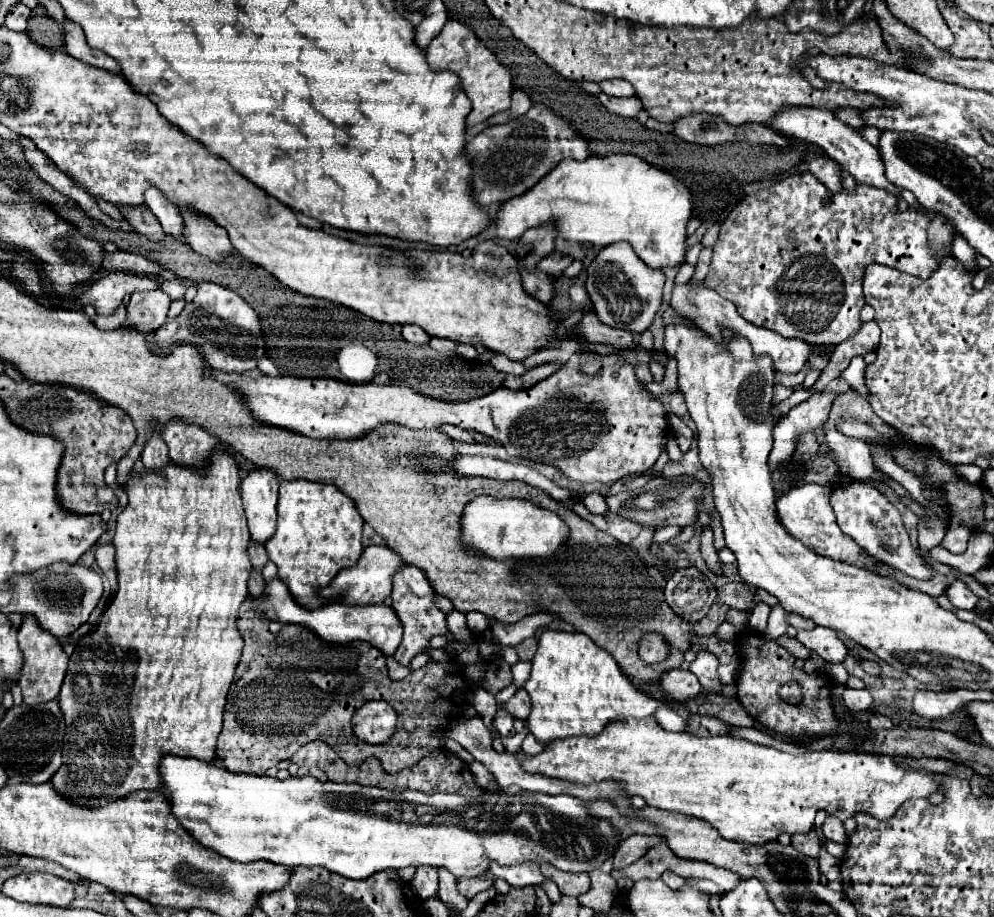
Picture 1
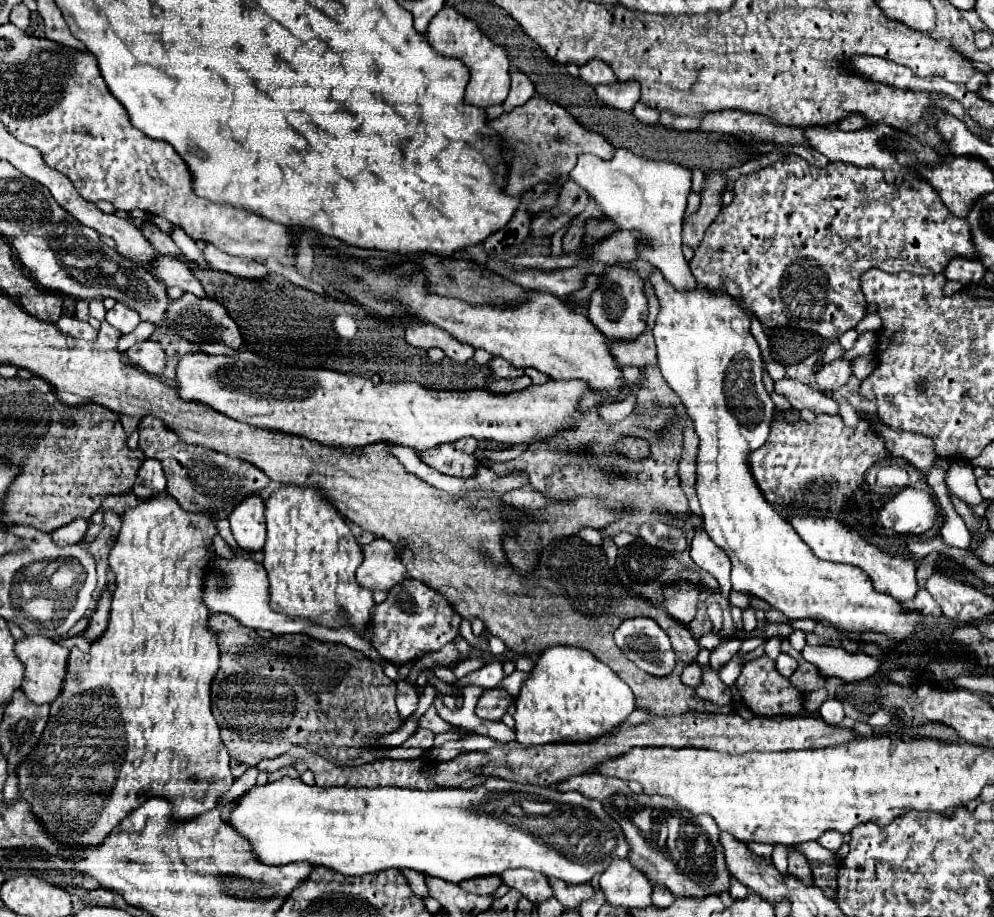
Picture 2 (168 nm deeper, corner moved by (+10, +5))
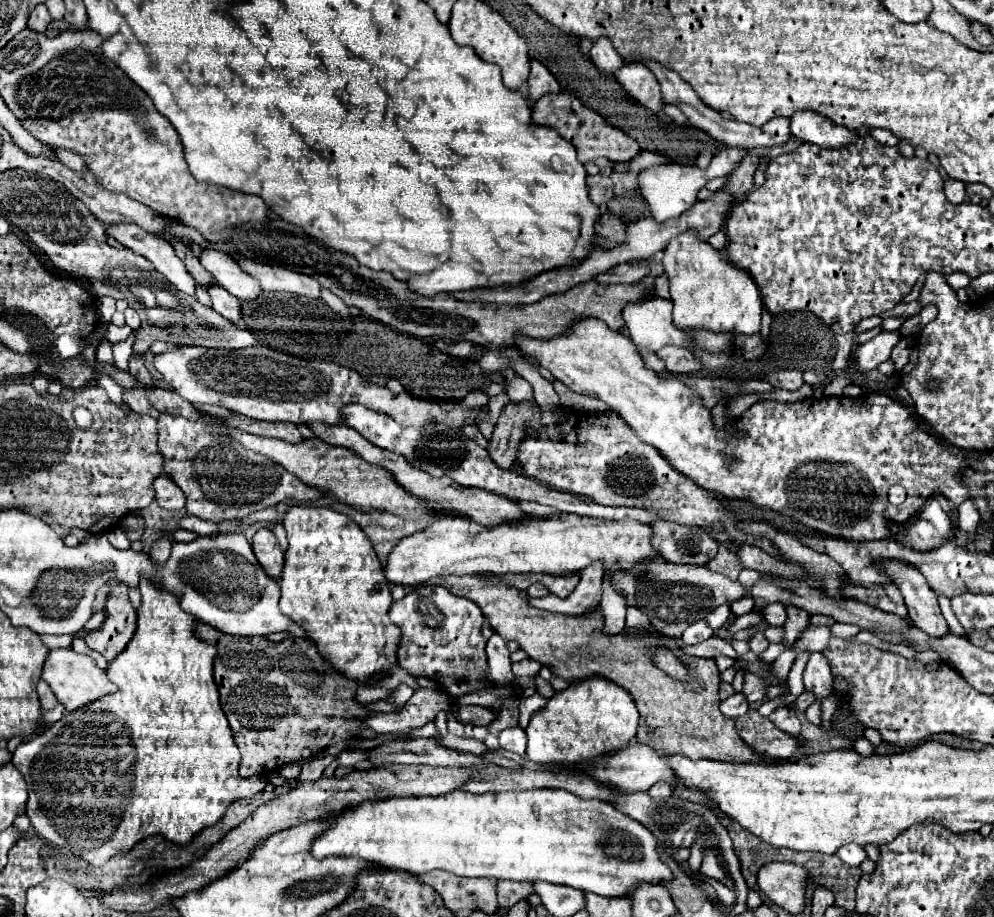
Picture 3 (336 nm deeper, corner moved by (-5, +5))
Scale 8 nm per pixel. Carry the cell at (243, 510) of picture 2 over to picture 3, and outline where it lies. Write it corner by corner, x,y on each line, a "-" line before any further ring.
260,528
252,540
254,546
254,554
260,562
260,566
264,568
264,572
278,580
282,576
282,568
284,568
284,552
278,546
276,536
272,534
270,528

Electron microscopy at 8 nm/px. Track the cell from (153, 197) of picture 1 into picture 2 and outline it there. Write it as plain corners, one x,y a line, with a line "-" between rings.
173,226
173,230
169,232
169,236
171,236
173,242
179,246
179,250
181,250
181,254
183,254
185,260
197,262
199,266
209,266
209,264
205,262
203,254
201,254
197,242
195,242
195,240
185,232
185,230
181,230
181,226

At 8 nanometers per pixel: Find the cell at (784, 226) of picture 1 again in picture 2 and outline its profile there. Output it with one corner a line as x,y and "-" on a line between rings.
797,154
785,156
781,160
777,160
773,166
767,166
759,172
753,172
749,176
741,176
735,186
733,186
733,200
729,206
725,206
719,216
713,220
713,224
707,228
705,238
701,242
701,246
695,250
693,260
689,262
691,272
695,276
695,280
707,288
709,292
719,292
725,290
727,280
737,284
741,290
741,296
735,298
735,302
745,308
747,312
755,314
757,320
761,320
765,334
771,342
771,350
773,350
773,358
781,364
795,364
801,362
805,358
809,358
811,354
821,350
821,340
835,340
849,328
855,328
857,322
865,316
867,312
867,302
865,296
859,292
859,274
869,270
869,268
881,268
885,272
911,272
915,276
923,276
923,274
939,274
943,272
943,268
947,266
947,262
955,256
965,256
965,258
977,258
977,254
973,254
973,244
969,242
969,224
963,218
957,218
949,212
949,208
941,202
939,194
931,188
929,182
925,182
923,178
915,176
915,178
905,178
905,182
901,182
899,186
891,186
883,180
883,174
877,174
877,170
861,170
859,166
841,166
841,162
833,162
827,168
815,168
811,166
807,160
803,160

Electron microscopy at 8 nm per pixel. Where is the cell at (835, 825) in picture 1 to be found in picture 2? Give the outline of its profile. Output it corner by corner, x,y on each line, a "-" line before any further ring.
829,830
829,832
825,832
819,840
817,840
821,846
825,846
825,848
829,848
829,850
839,850
839,846
843,844
843,834
839,834
837,830

